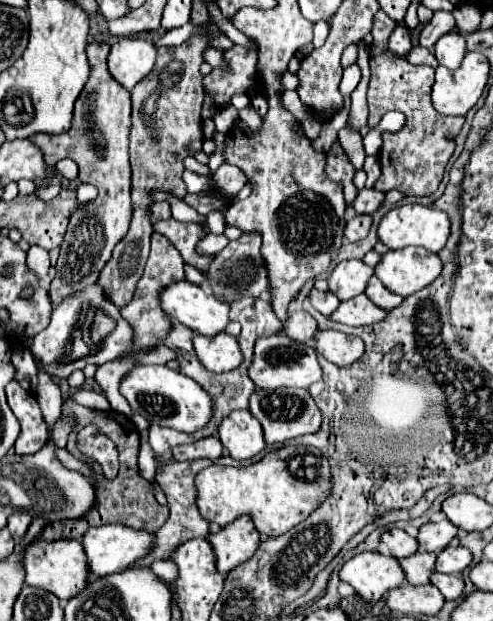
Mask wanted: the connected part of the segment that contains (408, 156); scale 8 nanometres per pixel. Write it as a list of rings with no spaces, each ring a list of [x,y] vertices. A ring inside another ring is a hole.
[[[390,49],[376,55],[370,61],[372,77],[368,85],[368,127],[380,123],[384,113],[402,111],[406,115],[406,123],[400,131],[382,133],[382,149],[378,153],[378,161],[382,165],[382,175],[374,183],[378,191],[398,189],[404,195],[432,195],[444,175],[446,163],[454,153],[454,137],[460,133],[464,125],[464,117],[444,117],[438,115],[430,103],[430,87],[434,83],[434,69],[426,65],[410,65],[400,55],[394,55]]]

